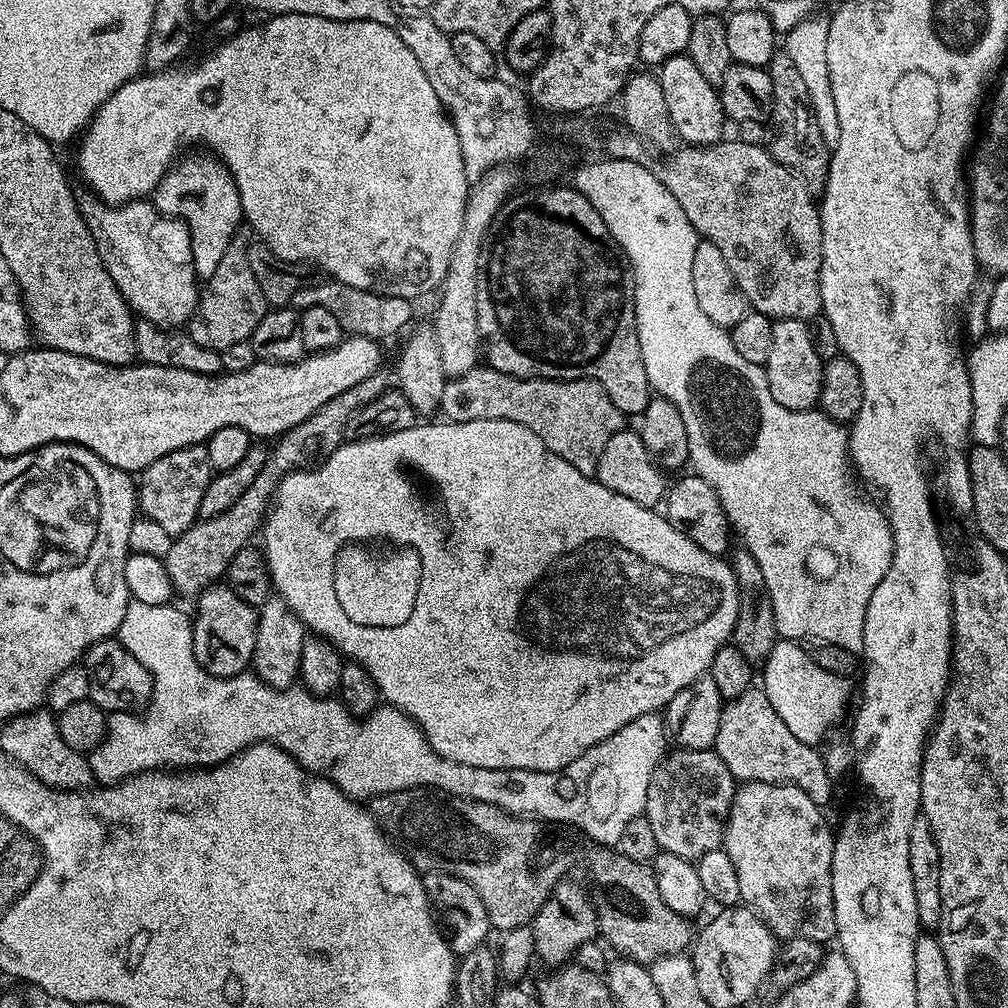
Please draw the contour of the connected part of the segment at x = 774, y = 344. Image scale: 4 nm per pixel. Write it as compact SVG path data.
M777 320L772 326L770 358L763 365L764 373L778 406L786 406L791 412L807 412L815 409L820 402L822 374L825 361L814 354L814 342L810 342L808 324L802 320Z

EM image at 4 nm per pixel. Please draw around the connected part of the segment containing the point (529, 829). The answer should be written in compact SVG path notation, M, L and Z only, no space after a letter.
M407 788L390 794L373 796L370 811L376 819L376 825L384 835L403 852L404 857L416 867L416 871L441 872L454 874L478 892L482 906L486 908L488 923L497 933L503 934L515 927L531 925L540 907L548 901L548 895L557 884L561 883L564 871L568 868L572 856L568 851L572 844L568 840L556 840L549 848L544 848L536 856L537 821L532 818L513 816L503 812L498 806L463 800L461 796L449 796L427 788Z

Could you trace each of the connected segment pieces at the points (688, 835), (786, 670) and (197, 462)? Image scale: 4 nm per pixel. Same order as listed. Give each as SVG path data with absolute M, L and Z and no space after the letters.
M673 749L651 775L646 794L645 816L661 851L693 862L723 845L724 830L738 787L726 764L713 749Z
M783 638L777 639L762 668L762 687L766 698L770 698L770 706L778 710L778 718L786 722L790 734L794 734L798 742L819 745L819 740L843 718L848 708L849 681L838 674L830 674L830 670L822 670L822 666L810 658L803 643Z
M204 444L186 446L182 450L174 450L158 462L154 462L138 476L138 508L145 516L149 516L166 534L173 538L190 530L200 515L202 494L206 494L206 486L210 486L213 478L208 450Z

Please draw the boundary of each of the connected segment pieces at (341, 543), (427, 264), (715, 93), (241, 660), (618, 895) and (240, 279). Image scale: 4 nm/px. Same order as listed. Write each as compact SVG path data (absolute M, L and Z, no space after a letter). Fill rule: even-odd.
M492 420L492 476L488 476L488 472L476 472L476 464L472 464L472 472L468 472L468 468L464 468L464 460L468 460L468 448L452 448L452 444L456 444L456 436L452 436L452 432L456 432L456 424L440 422L429 428L424 424L427 423L418 422L413 428L398 428L385 431L383 434L348 440L339 448L335 448L329 456L325 456L323 460L319 461L318 466L309 466L289 472L276 488L268 515L264 518L262 551L264 560L268 563L268 573L272 579L275 595L286 602L286 606L304 623L305 629L309 633L330 641L341 656L361 664L370 674L370 678L374 678L381 697L391 707L398 709L399 712L405 712L423 730L426 742L437 754L450 762L458 762L466 766L482 766L486 770L505 768L506 770L530 770L531 772L557 772L570 766L570 762L574 762L574 758L586 754L586 750L590 750L590 746L598 746L598 742L610 738L610 734L618 734L618 730L622 730L622 726L626 726L626 722L634 722L634 718L638 718L642 714L660 712L667 708L670 698L674 698L674 694L678 694L678 690L690 686L690 682L694 682L711 669L714 654L718 654L718 650L723 644L731 641L734 622L738 618L738 586L732 573L731 563L727 559L714 554L706 554L706 550L702 550L702 546L698 546L698 542L690 542L690 538L686 538L686 534L682 534L682 530L672 530L672 523L668 521L667 515L660 513L659 516L659 511L646 506L638 506L638 502L630 502L630 498L622 498L622 494L614 494L614 490L606 490L606 486L602 486L592 476L574 470L574 466L570 466L570 462L558 458L558 454L550 451L540 441L538 434L534 434L534 430L530 430L518 422ZM440 432L448 432L448 436L444 436L444 440L440 440L440 444L436 444L436 436L440 436Z
M272 14L261 24L256 24L253 28L241 27L235 34L229 35L225 44L220 44L205 60L197 62L193 68L180 68L181 66L173 66L165 68L162 72L148 72L136 77L135 80L126 82L118 90L114 90L114 94L110 94L110 98L96 112L95 116L88 121L83 129L82 137L84 141L80 144L80 149L76 152L76 168L80 171L80 176L89 184L91 191L95 193L99 199L106 204L113 206L117 204L128 204L132 200L151 197L156 191L156 187L162 182L162 178L168 173L168 169L176 163L181 155L180 147L183 144L196 144L200 140L200 136L206 143L212 144L211 151L215 153L221 164L225 164L228 172L234 178L234 182L240 191L240 201L242 202L242 210L244 211L243 219L246 221L247 227L253 233L256 232L261 241L267 244L268 249L276 255L279 260L289 260L294 265L303 262L305 265L313 266L317 264L324 272L329 272L331 279L337 284L345 284L346 286L354 286L358 290L366 290L373 292L379 296L406 296L409 298L417 298L416 296L424 296L431 288L439 289L444 283L444 275L448 269L448 263L452 257L454 250L454 242L458 238L458 234L462 230L462 222L464 221L464 211L466 210L466 202L468 201L468 193L470 185L466 178L466 170L462 166L462 150L458 146L458 134L454 130L451 120L448 118L447 112L440 104L438 94L434 94L434 86L430 86L430 78L426 78L426 74L422 70L422 66L414 58L414 50L410 50L410 46L406 46L406 42L402 42L402 38L396 32L395 27L390 23L384 24L383 19L379 20L331 20L330 18L322 18L321 16L311 16L310 14Z
M686 54L670 58L665 64L659 65L658 75L666 94L666 110L670 110L670 122L674 122L674 130L678 130L681 141L688 146L719 144L725 135L726 117L717 85L706 82L706 77Z
M217 582L205 588L195 601L196 612L192 621L194 658L212 676L236 676L249 671L254 654L257 609L251 608L227 583Z
M588 846L584 852L584 864L588 867L589 878L592 879L596 926L603 943L613 953L616 951L616 954L625 960L637 960L639 964L650 966L660 956L681 955L693 943L694 928L692 932L691 926L688 925L691 924L689 917L680 916L674 910L670 910L666 902L662 902L662 894L658 894L658 882L649 865L634 862L608 846Z
M244 226L237 228L214 274L206 278L200 301L186 325L186 333L198 346L221 353L226 346L234 346L234 342L251 340L258 322L262 322L265 312L269 311L270 305L262 294L262 286L258 286L258 278L254 278L254 270L250 270L249 243L249 229Z

